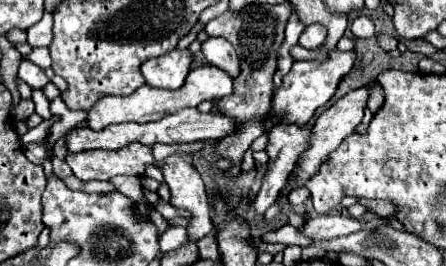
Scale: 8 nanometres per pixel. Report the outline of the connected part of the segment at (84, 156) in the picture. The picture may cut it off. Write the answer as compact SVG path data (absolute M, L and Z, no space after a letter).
M131 143L115 151L83 151L69 153L65 157L73 175L81 181L109 181L115 175L143 177L147 165L153 165L153 153L149 145Z

